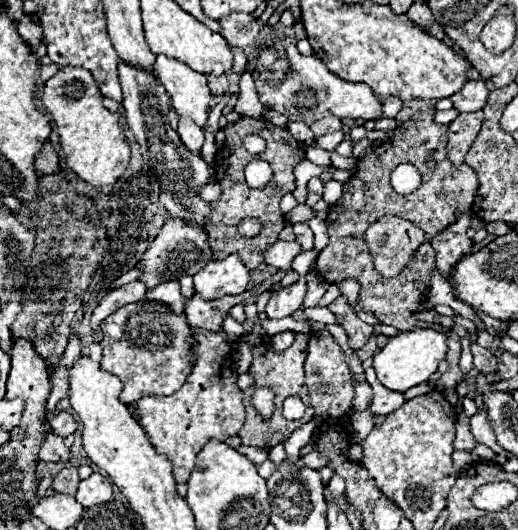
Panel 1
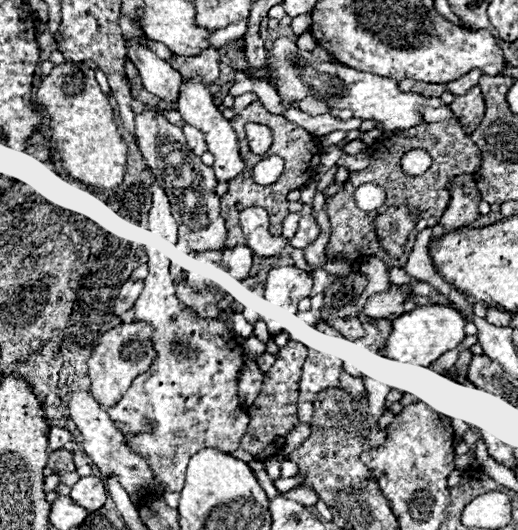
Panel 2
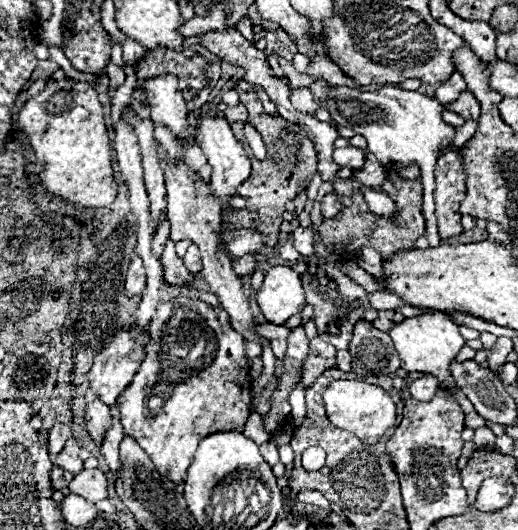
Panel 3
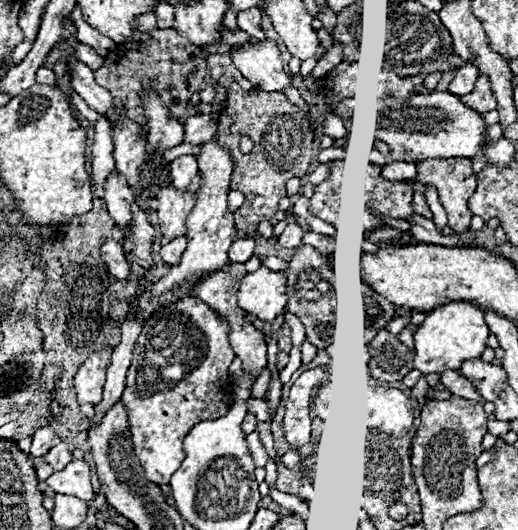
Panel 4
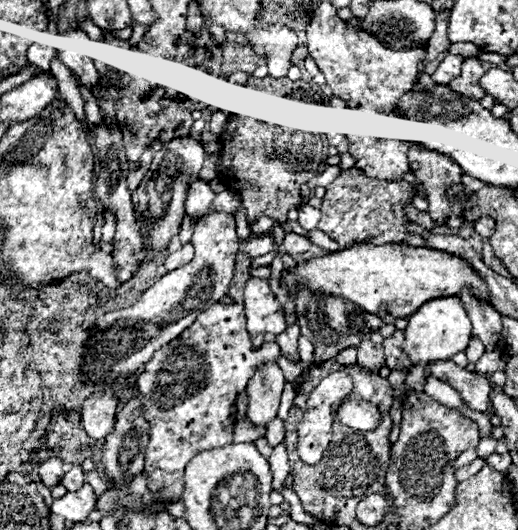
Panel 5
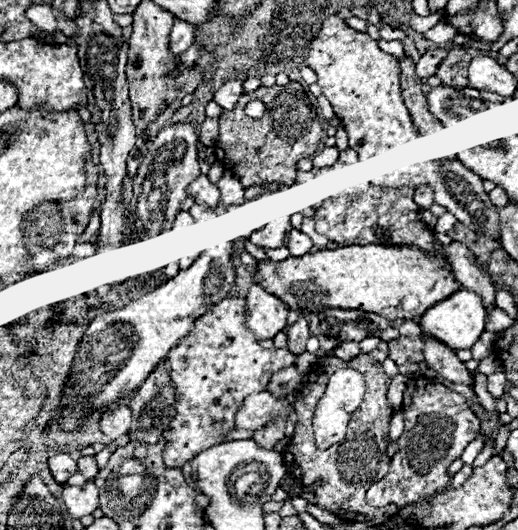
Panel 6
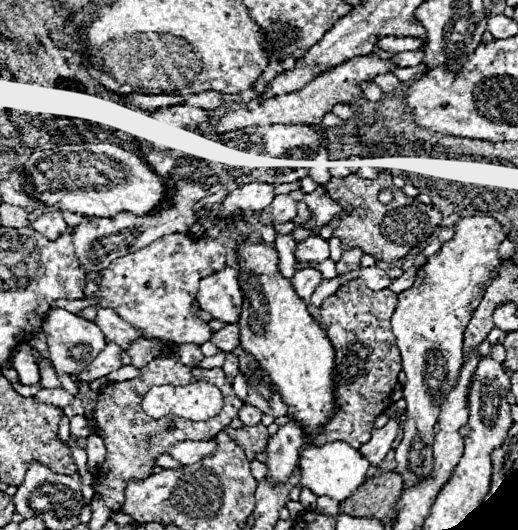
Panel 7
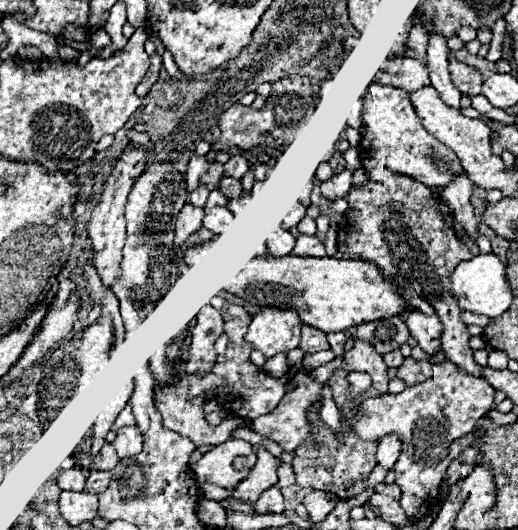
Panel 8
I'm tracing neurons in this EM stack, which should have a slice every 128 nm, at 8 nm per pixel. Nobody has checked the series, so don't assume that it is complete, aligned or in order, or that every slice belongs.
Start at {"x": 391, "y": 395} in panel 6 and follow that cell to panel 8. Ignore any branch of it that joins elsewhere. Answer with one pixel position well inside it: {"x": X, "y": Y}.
{"x": 390, "y": 448}

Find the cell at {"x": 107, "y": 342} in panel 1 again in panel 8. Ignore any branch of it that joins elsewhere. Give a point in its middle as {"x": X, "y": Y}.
{"x": 129, "y": 441}

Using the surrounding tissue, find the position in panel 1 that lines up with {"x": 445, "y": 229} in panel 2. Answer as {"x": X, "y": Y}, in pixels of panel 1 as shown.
{"x": 436, "y": 247}

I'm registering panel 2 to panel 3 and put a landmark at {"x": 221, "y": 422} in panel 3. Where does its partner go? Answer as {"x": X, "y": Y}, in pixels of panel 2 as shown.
{"x": 215, "y": 434}

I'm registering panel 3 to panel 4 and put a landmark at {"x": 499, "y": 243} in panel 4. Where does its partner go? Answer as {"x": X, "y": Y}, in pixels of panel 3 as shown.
{"x": 485, "y": 241}

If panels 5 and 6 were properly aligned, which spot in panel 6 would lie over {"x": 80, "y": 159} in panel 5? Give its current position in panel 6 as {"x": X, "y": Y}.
{"x": 78, "y": 132}

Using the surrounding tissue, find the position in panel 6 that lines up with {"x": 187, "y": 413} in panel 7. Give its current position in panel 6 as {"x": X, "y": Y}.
{"x": 351, "y": 407}

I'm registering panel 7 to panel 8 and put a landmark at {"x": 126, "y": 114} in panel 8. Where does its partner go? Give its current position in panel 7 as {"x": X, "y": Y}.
{"x": 328, "y": 78}

